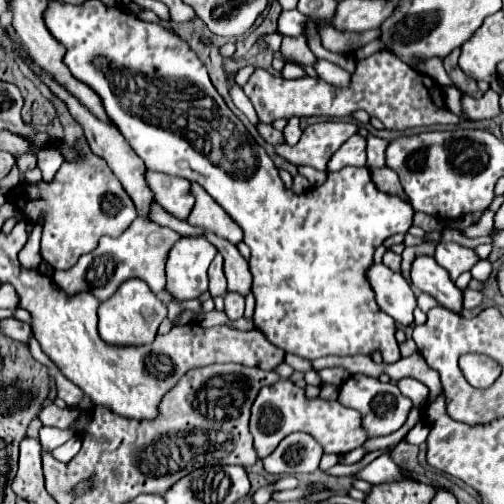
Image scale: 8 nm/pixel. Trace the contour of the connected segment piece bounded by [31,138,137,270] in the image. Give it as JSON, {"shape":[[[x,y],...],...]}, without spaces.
{"shape":[[[85,138],[77,140],[75,148],[79,148],[79,152],[83,154],[81,160],[63,162],[63,166],[59,168],[59,172],[55,174],[51,184],[39,182],[37,186],[31,186],[31,192],[33,192],[33,188],[37,188],[37,192],[35,192],[35,208],[31,208],[35,212],[31,212],[31,218],[33,218],[33,222],[37,222],[39,216],[45,218],[43,238],[41,238],[41,256],[53,266],[53,270],[69,270],[69,268],[73,268],[73,264],[77,264],[81,254],[91,252],[91,250],[97,248],[97,242],[99,242],[99,238],[103,234],[121,236],[129,228],[129,224],[137,218],[137,210],[135,210],[133,200],[129,196],[125,198],[125,190],[123,190],[121,182],[113,176],[113,172],[105,164],[105,160],[101,160],[99,156],[89,152],[89,148],[85,144]]]}

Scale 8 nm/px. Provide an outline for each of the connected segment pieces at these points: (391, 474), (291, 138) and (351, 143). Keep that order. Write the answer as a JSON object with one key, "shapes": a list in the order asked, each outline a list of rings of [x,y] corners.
{"shapes":[[[[383,454],[377,460],[373,460],[371,464],[367,464],[363,470],[359,470],[355,478],[365,480],[369,484],[379,484],[387,480],[401,480],[403,476],[401,476],[401,468],[391,460],[391,456]]],[[[292,117],[291,120],[289,120],[289,124],[285,126],[283,134],[285,134],[285,142],[287,142],[289,146],[297,144],[299,138],[301,138],[300,119],[298,117]]],[[[355,134],[351,136],[329,160],[329,172],[333,170],[341,170],[345,166],[365,166],[367,162],[367,154],[365,154],[365,138]]]]}

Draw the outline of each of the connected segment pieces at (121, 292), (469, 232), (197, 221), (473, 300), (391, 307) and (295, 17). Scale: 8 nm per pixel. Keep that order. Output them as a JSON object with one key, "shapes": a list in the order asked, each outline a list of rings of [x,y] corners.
{"shapes":[[[[125,280],[117,292],[101,302],[99,306],[99,334],[109,344],[119,346],[139,346],[139,344],[151,344],[159,324],[167,318],[165,304],[151,292],[151,288],[143,280]]],[[[486,209],[479,221],[463,230],[463,234],[469,238],[489,235],[494,226],[494,213]]],[[[193,184],[193,196],[197,202],[187,218],[189,224],[205,228],[217,236],[223,236],[231,244],[239,244],[243,240],[241,228],[229,218],[227,212],[223,212],[219,204],[215,204],[213,198],[207,196],[207,192],[199,184]]],[[[467,288],[467,290],[463,292],[463,308],[475,308],[475,306],[481,304],[481,300],[483,300],[483,294],[477,292],[477,290]]],[[[383,264],[369,266],[365,276],[375,292],[379,308],[387,312],[397,324],[401,326],[411,324],[417,300],[409,282],[399,272],[393,272]]],[[[283,10],[281,16],[279,16],[279,28],[277,28],[277,32],[283,34],[283,36],[291,36],[291,38],[295,38],[295,36],[307,36],[307,32],[305,32],[307,20],[313,20],[313,18],[301,14],[299,10]]]]}

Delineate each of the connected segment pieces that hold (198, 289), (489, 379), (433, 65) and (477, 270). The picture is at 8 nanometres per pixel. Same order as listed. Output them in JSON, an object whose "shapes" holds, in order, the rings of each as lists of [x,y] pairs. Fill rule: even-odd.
{"shapes":[[[[181,238],[167,260],[167,284],[165,292],[177,300],[199,298],[207,292],[207,268],[217,250],[207,238]]],[[[465,354],[459,364],[465,380],[475,388],[489,388],[497,380],[497,374],[501,374],[501,366],[493,358],[481,354]]],[[[429,58],[421,64],[417,64],[417,70],[429,74],[433,80],[437,80],[441,86],[451,86],[451,78],[447,76],[447,72],[443,70],[443,62],[439,58]]],[[[479,260],[479,262],[471,268],[471,276],[473,276],[475,280],[479,280],[479,282],[487,282],[489,276],[491,276],[491,272],[493,272],[493,266],[491,266],[489,260]]]]}

